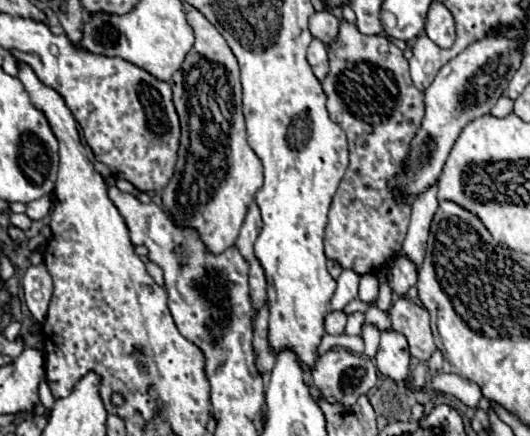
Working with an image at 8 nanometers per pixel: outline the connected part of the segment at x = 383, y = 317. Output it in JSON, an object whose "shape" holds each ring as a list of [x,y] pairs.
{"shape":[[[371,306],[371,308],[367,310],[367,314],[365,314],[365,322],[367,322],[367,324],[371,324],[371,326],[377,326],[377,330],[379,330],[379,332],[385,332],[385,330],[389,330],[389,328],[391,328],[389,314],[387,314],[387,312],[383,312],[383,310],[379,310],[377,306]]]}

